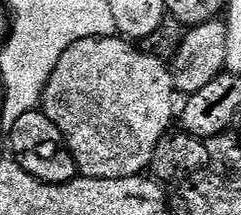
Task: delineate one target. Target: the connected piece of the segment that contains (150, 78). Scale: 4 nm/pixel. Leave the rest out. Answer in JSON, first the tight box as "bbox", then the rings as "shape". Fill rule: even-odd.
{"bbox":[44,37,176,179],"shape":[[[95,37],[93,39],[81,39],[76,41],[64,53],[64,57],[60,57],[60,61],[56,65],[56,69],[52,73],[52,77],[46,86],[44,96],[44,110],[46,116],[53,121],[62,131],[62,136],[66,138],[66,144],[70,147],[71,153],[76,157],[79,172],[87,179],[123,179],[124,177],[132,177],[133,175],[142,175],[143,172],[153,164],[154,154],[156,153],[156,145],[160,145],[160,141],[171,130],[173,121],[176,119],[176,103],[174,107],[174,95],[176,96],[176,88],[174,86],[174,71],[162,59],[157,59],[154,55],[149,55],[146,51],[141,51],[141,46],[135,45],[131,40],[125,37]]]}

